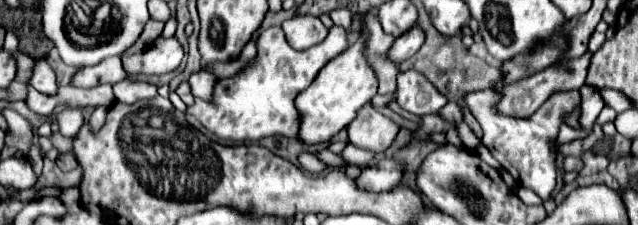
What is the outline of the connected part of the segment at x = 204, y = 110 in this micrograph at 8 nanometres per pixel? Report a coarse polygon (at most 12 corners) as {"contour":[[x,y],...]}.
{"contour":[[280,26],[256,64],[186,112],[222,140],[296,138],[296,96],[348,48],[332,26],[294,50]]}

